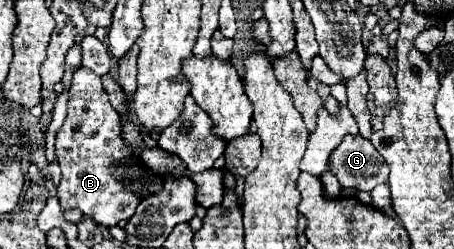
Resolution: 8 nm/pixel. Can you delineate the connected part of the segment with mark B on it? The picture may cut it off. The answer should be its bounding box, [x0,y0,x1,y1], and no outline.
[55,65,185,227]

